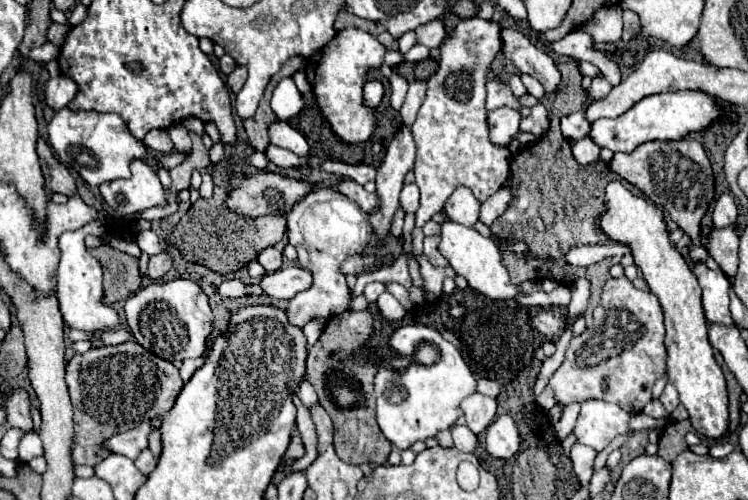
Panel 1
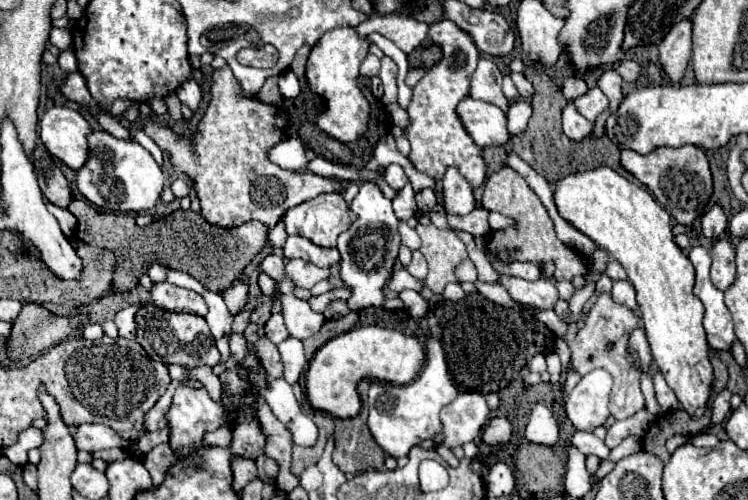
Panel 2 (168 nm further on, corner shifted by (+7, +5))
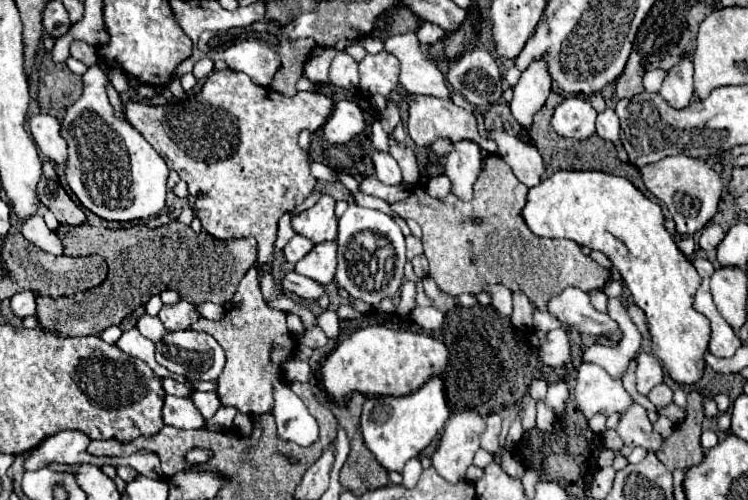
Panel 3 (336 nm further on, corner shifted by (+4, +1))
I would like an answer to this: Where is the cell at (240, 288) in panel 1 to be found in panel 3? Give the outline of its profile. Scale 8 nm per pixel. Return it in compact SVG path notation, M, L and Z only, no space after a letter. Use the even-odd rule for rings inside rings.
M331 309L323 311L323 315L319 317L317 325L325 331L325 335L327 335L329 339L337 339L337 337L339 337L339 319L337 319L337 315L335 315Z

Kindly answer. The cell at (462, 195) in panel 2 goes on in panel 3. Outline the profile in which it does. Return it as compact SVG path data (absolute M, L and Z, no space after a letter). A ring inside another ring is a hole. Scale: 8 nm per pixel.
M475 141L453 143L451 153L445 157L445 169L453 183L453 193L463 201L469 201L473 195L473 183L481 171L481 159L481 147Z

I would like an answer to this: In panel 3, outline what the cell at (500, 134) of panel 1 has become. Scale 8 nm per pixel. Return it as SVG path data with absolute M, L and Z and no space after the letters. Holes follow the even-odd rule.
M409 95L409 105L407 105L407 129L409 137L415 141L417 147L431 147L437 137L447 137L449 141L461 141L461 139L477 139L477 123L475 115L457 107L451 101L431 97L431 95Z

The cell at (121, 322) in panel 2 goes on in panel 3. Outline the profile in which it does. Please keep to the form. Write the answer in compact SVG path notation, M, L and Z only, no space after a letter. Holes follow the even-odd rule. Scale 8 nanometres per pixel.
M147 313L139 317L137 329L141 331L141 335L149 337L153 343L159 343L159 341L165 337L165 333L167 333L167 329L163 327L161 319L159 319L159 317L151 317L151 315L147 315Z

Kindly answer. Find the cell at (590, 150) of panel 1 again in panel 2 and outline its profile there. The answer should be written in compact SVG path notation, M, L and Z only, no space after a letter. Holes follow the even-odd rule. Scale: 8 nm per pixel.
M572 103L562 111L562 125L564 133L572 141L584 141L592 135L592 123L586 117L582 117Z

